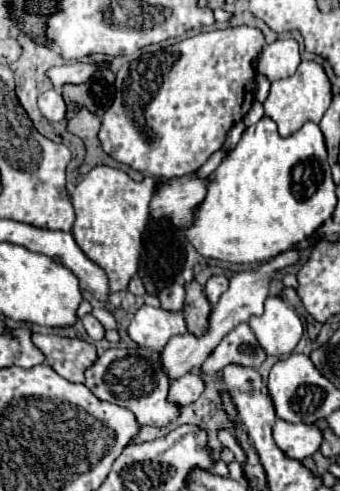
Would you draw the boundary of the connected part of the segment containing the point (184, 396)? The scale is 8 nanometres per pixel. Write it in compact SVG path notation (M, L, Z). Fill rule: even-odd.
M189 372L171 384L171 400L175 400L175 404L179 406L187 406L195 402L203 394L203 390L205 390L205 382L201 374Z

